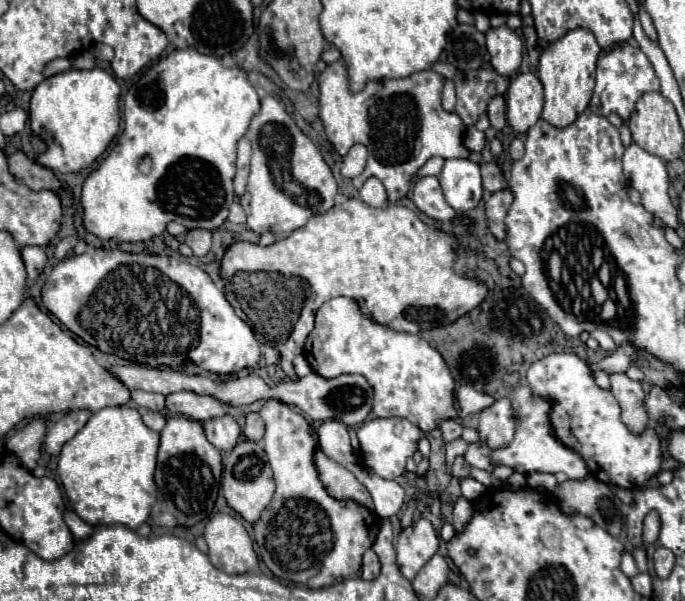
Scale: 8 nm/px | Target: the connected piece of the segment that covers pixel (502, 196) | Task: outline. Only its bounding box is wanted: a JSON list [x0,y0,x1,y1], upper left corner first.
[486,191,512,241]

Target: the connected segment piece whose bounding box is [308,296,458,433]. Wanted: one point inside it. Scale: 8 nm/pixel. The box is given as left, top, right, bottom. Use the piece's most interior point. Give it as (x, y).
(410, 379)

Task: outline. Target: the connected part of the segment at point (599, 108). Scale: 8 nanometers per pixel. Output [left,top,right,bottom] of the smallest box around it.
[590,43,660,147]

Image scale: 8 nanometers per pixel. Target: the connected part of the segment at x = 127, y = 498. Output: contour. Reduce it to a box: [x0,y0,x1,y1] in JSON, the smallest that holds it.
[58,407,160,529]

